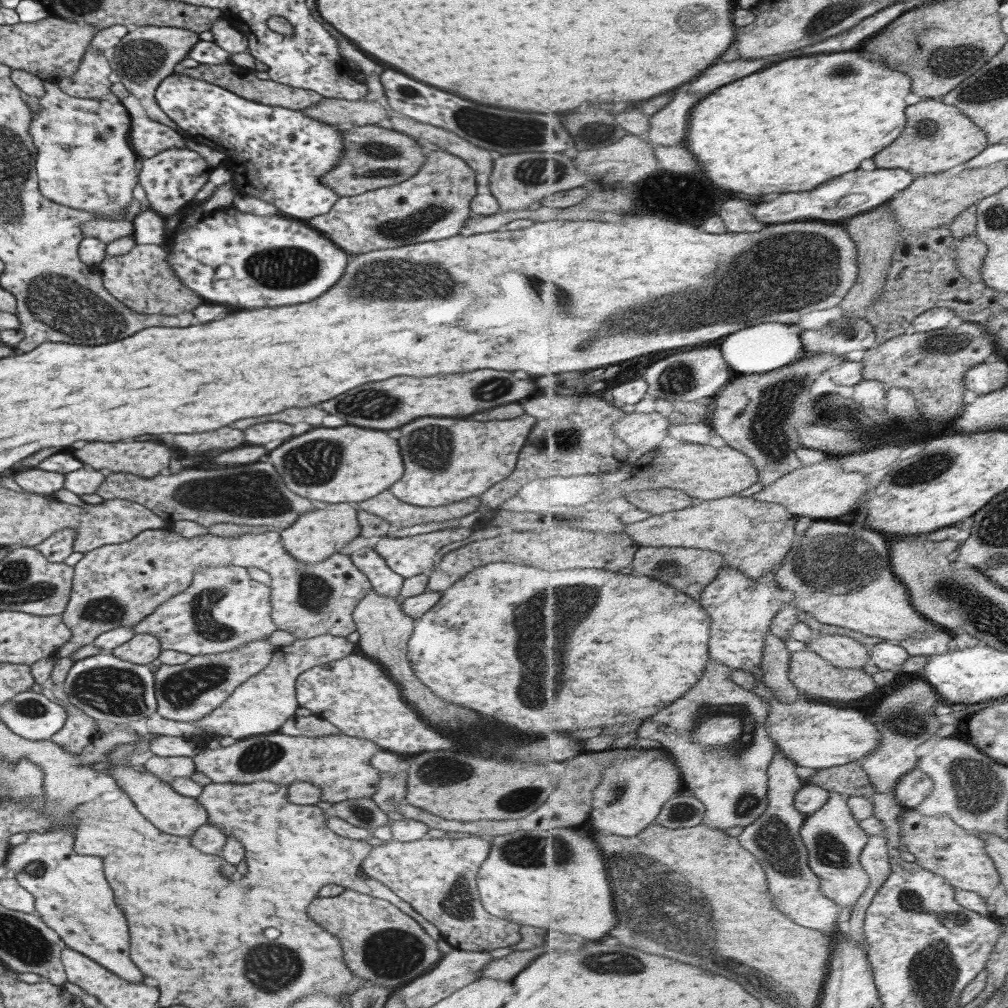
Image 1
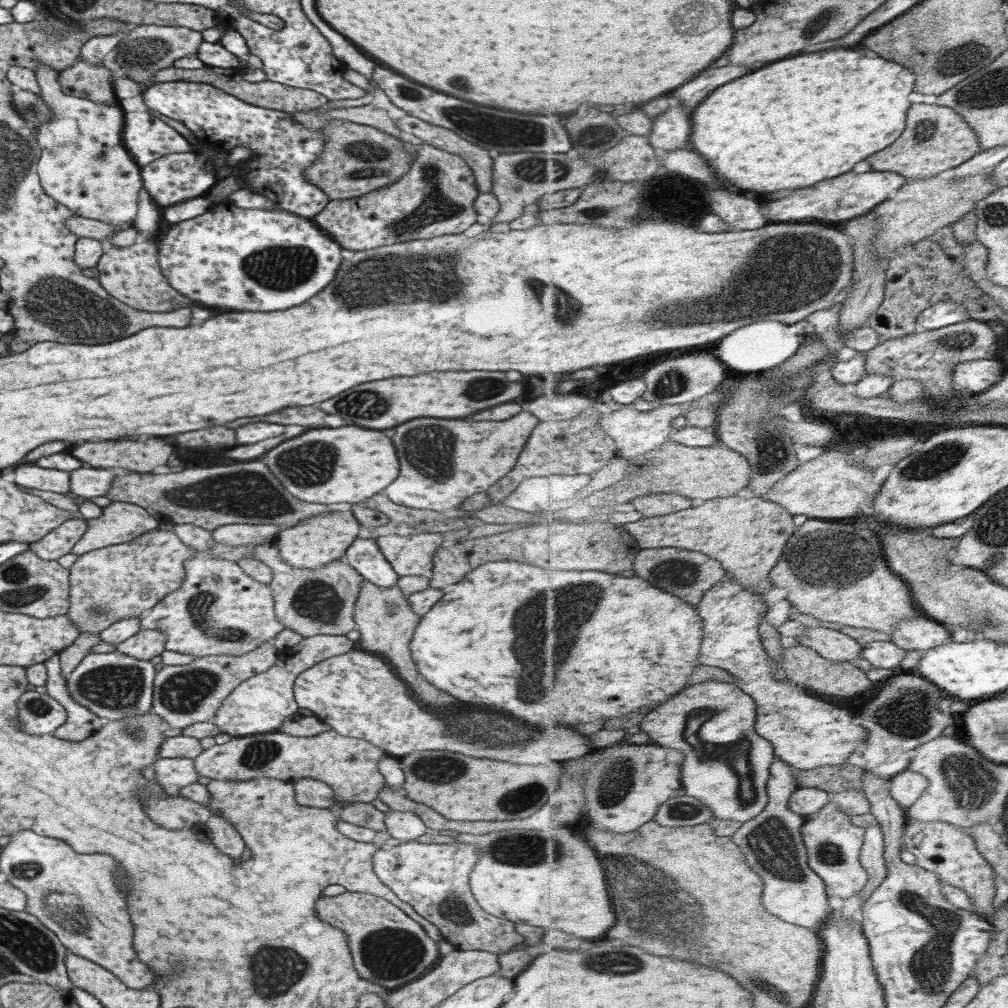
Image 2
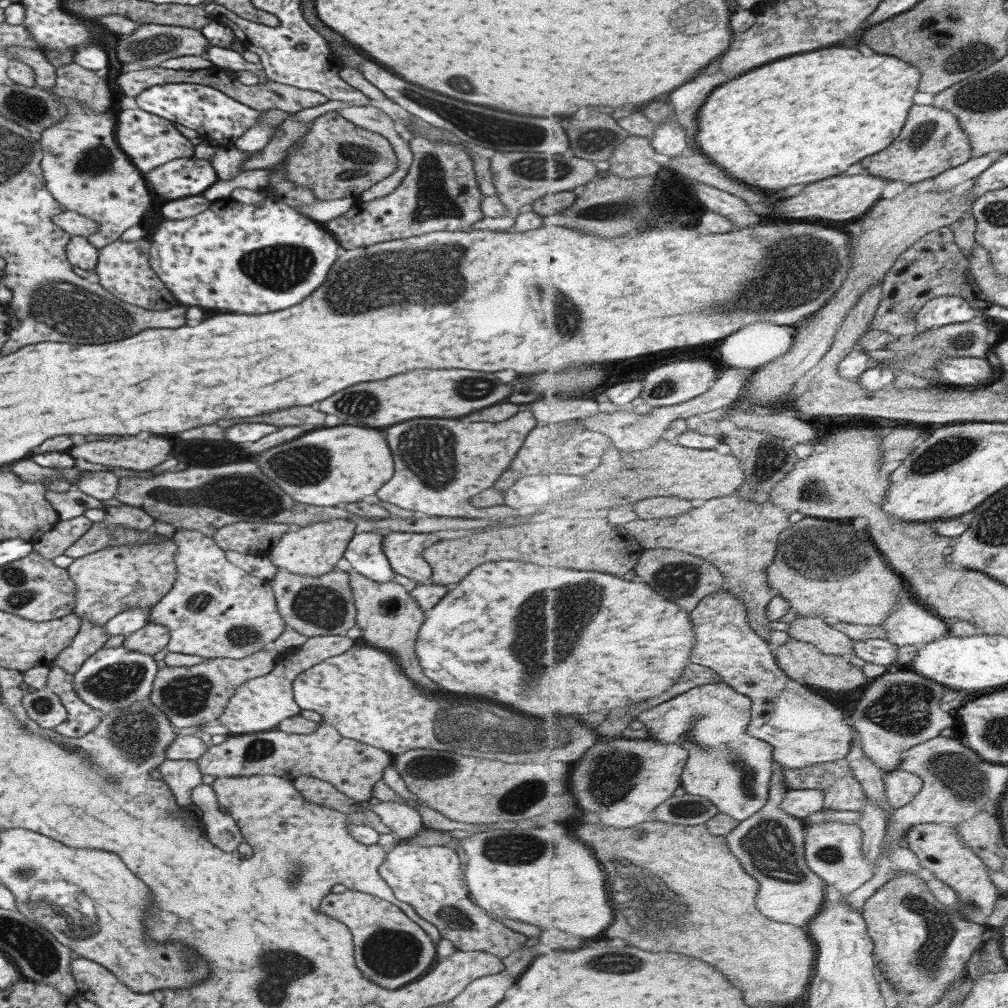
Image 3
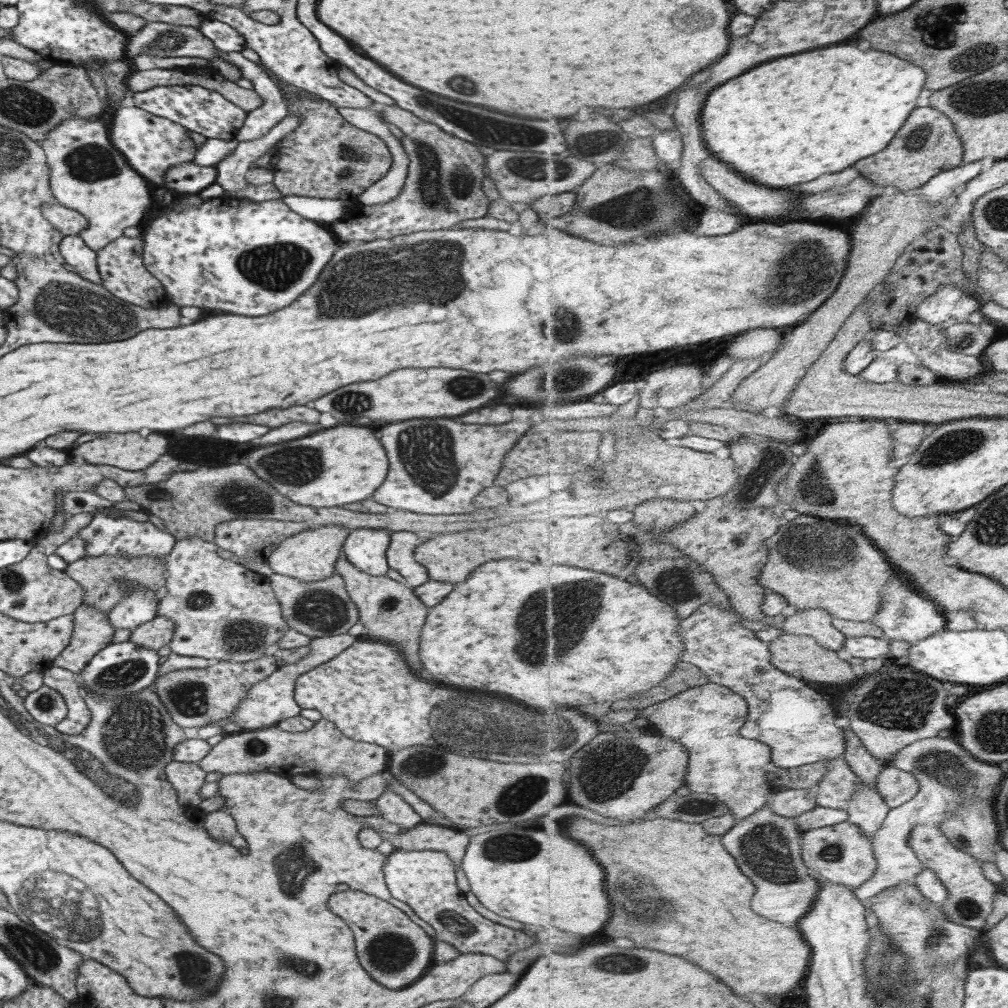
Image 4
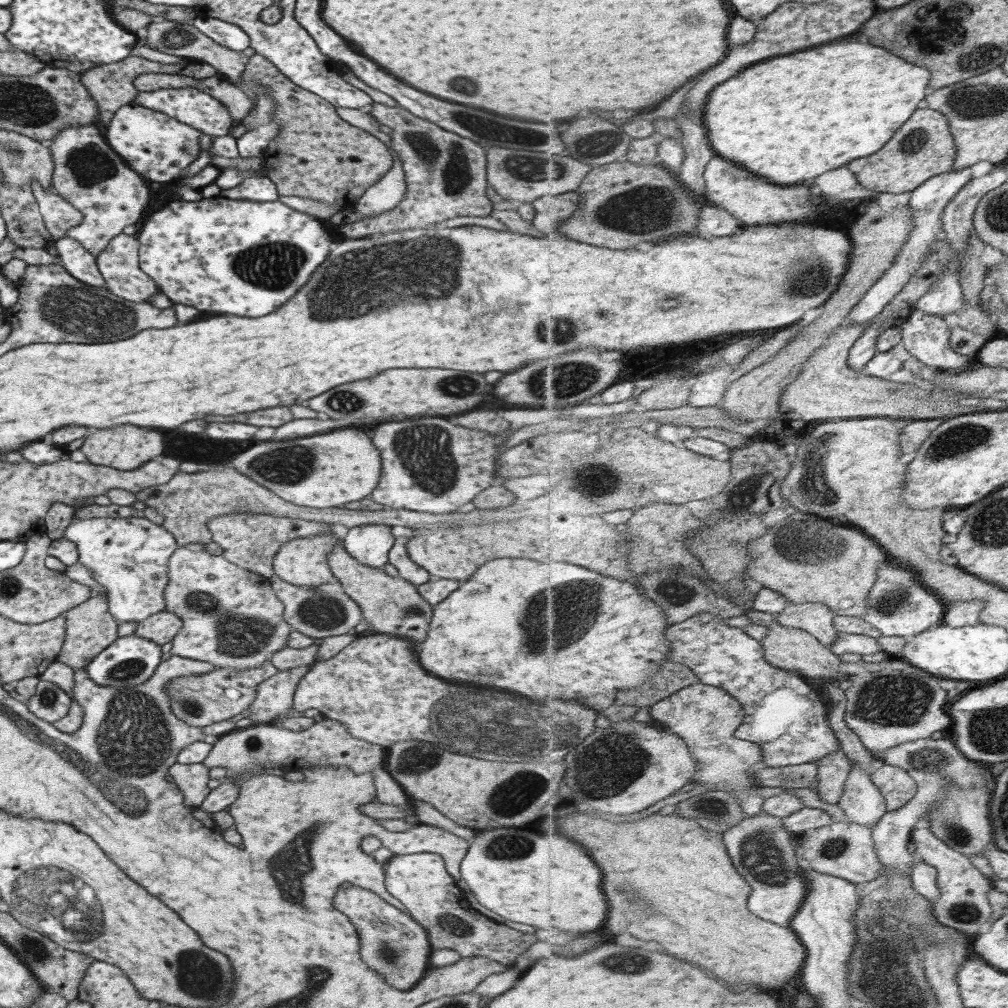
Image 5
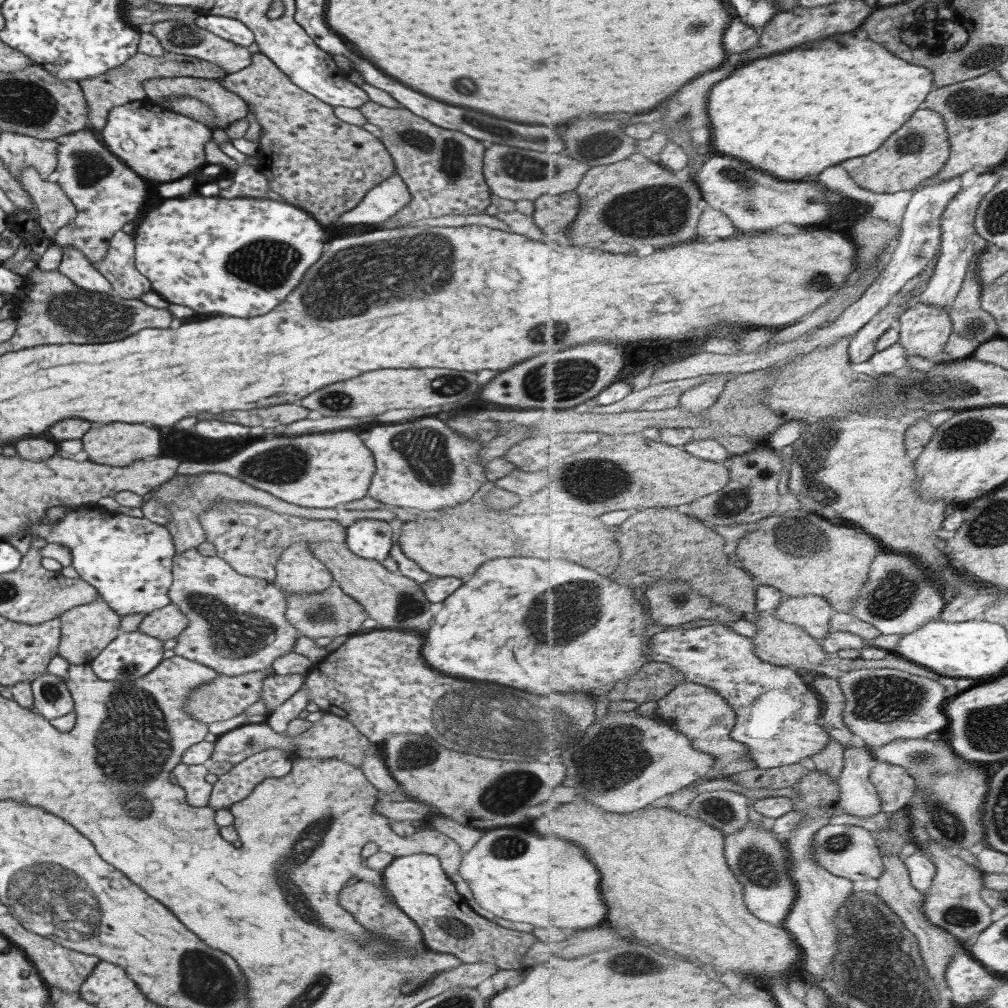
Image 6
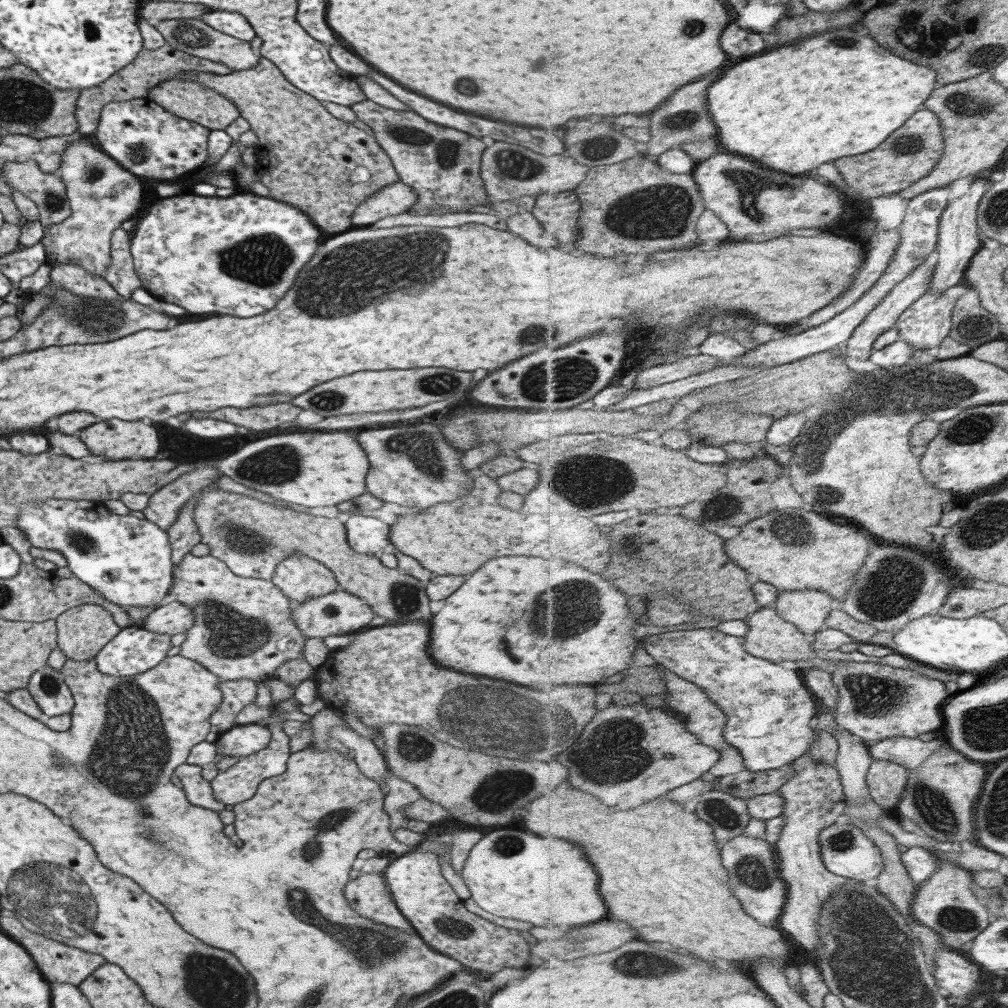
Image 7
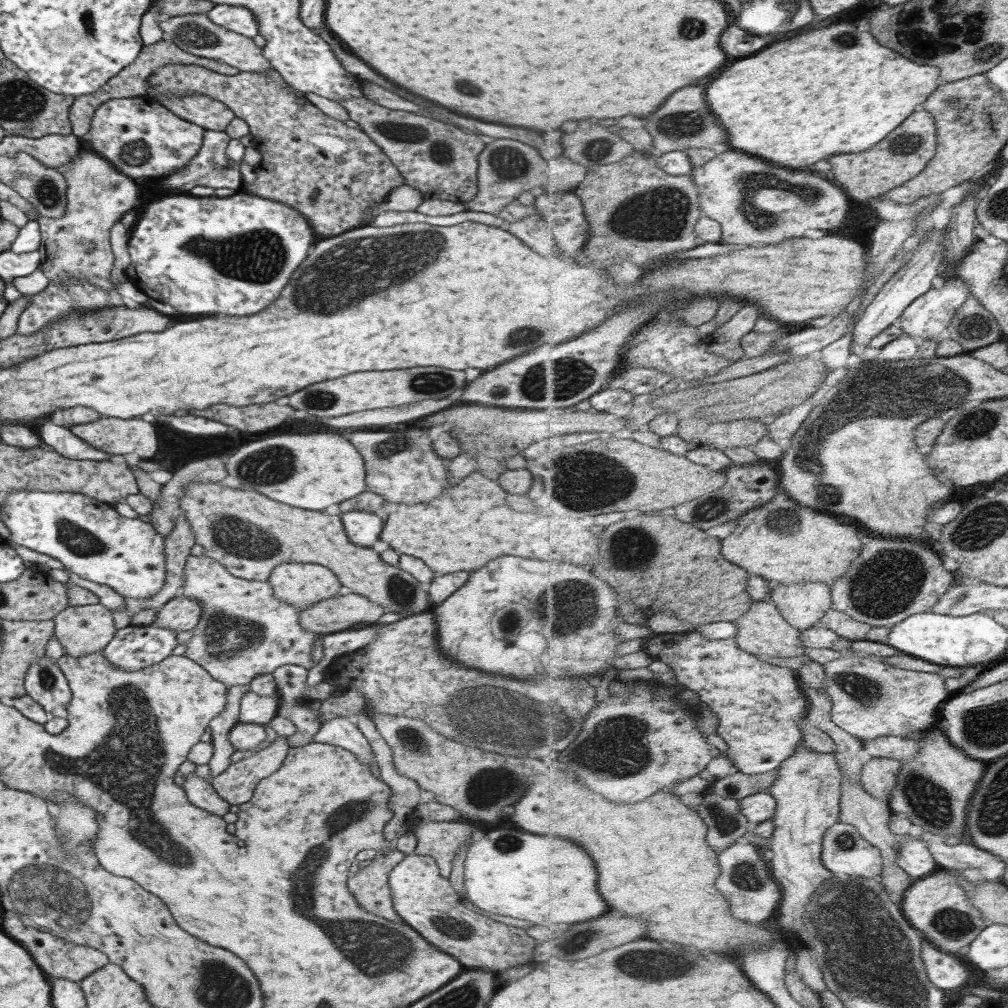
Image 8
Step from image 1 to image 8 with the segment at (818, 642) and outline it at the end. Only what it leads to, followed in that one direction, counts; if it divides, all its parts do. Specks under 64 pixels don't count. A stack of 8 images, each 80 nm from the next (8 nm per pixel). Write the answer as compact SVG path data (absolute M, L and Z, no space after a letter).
M824 582L773 585L770 600L779 607L785 620L802 632L817 626L833 608L832 588Z

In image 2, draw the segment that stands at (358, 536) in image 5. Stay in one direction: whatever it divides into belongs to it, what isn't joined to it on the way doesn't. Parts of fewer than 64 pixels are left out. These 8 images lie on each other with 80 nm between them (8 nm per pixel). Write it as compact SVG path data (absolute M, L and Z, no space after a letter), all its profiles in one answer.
M356 538L344 552L348 565L375 586L391 588L397 582L398 574L379 552L373 539Z

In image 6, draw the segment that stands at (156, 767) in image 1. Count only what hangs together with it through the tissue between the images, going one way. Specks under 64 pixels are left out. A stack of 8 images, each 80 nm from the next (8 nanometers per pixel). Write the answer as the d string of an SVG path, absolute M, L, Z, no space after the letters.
M177 763L171 774L177 784L184 790L184 797L189 806L205 807L210 795L212 784L205 781L207 765L187 765Z

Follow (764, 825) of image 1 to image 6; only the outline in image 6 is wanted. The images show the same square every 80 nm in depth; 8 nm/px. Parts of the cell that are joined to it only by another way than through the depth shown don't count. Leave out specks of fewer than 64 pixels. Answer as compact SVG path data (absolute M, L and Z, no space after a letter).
M750 821L740 831L726 836L726 854L729 866L745 886L745 902L757 918L783 927L793 905L796 904L798 888L790 873L790 852L785 840L773 836L771 821L760 827Z

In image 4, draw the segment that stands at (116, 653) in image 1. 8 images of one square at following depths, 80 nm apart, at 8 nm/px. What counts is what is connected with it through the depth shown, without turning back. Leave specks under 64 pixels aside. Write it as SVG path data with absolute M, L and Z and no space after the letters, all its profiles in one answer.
M155 616L131 631L128 640L137 647L157 651L171 641L173 630L173 620Z

